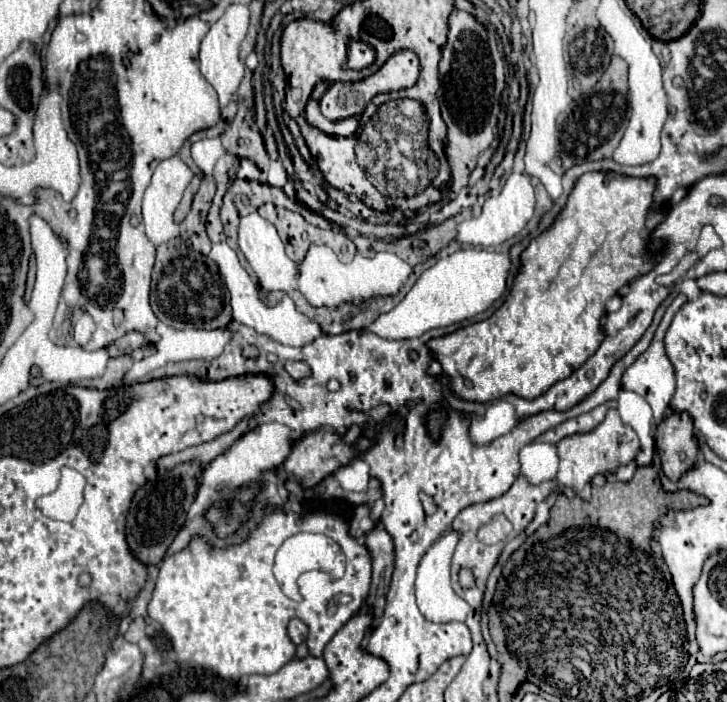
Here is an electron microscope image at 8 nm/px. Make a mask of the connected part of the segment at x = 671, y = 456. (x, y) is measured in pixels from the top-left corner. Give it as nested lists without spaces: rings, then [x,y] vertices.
[[[672,412],[664,418],[656,428],[656,448],[662,458],[662,470],[670,480],[678,480],[686,470],[690,470],[696,462],[698,442],[694,438],[694,422],[688,412]]]

